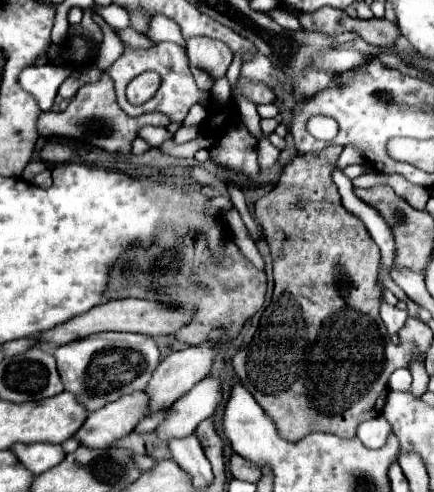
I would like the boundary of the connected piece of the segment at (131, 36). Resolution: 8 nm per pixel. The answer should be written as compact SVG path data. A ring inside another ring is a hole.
M127 27L126 29L116 30L117 36L124 42L129 44L134 48L146 49L154 44L152 40L148 39L146 36L138 33L132 27Z

